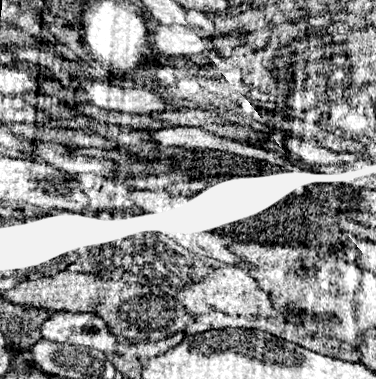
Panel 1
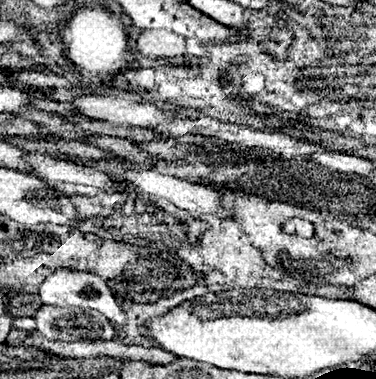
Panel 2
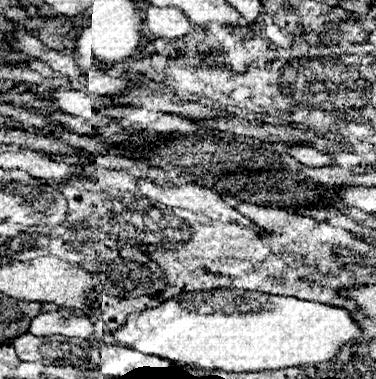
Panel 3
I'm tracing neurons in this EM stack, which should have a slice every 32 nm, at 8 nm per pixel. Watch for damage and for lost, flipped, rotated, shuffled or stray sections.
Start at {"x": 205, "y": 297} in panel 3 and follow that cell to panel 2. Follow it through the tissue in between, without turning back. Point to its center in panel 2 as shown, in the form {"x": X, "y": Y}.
{"x": 267, "y": 332}

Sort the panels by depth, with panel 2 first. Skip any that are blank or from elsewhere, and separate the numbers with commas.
2, 1, 3

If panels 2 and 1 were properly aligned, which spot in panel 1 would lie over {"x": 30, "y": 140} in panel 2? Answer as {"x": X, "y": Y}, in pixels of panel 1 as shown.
{"x": 49, "y": 132}

